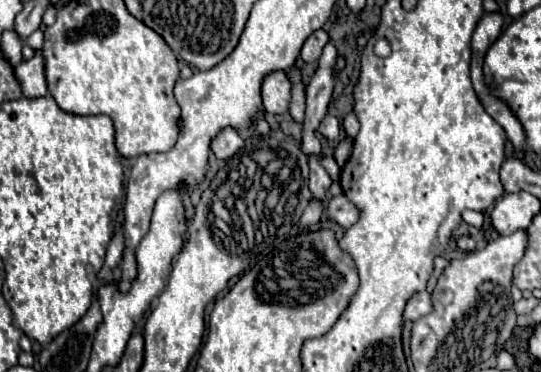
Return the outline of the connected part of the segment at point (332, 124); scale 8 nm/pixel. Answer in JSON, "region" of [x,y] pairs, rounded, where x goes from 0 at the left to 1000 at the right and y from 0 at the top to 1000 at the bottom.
{"region":[[[604,309],[597,325],[593,325],[593,341],[590,341],[590,358],[612,379],[627,374],[627,358],[630,358],[630,341],[627,341],[627,325],[623,315],[616,309]]]}

